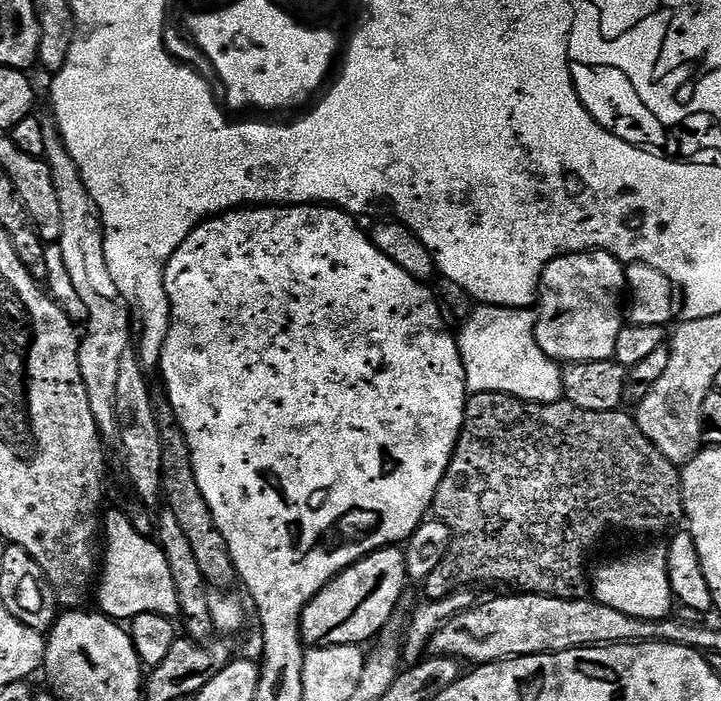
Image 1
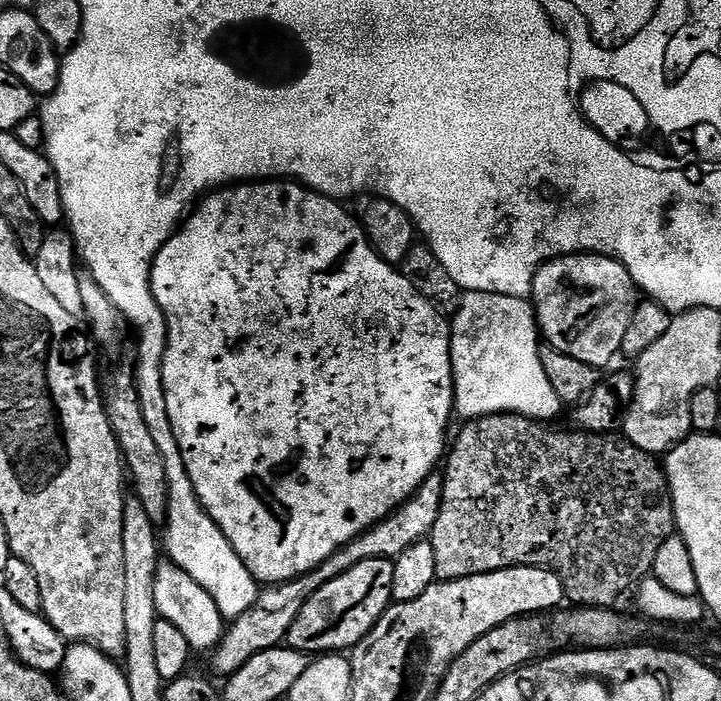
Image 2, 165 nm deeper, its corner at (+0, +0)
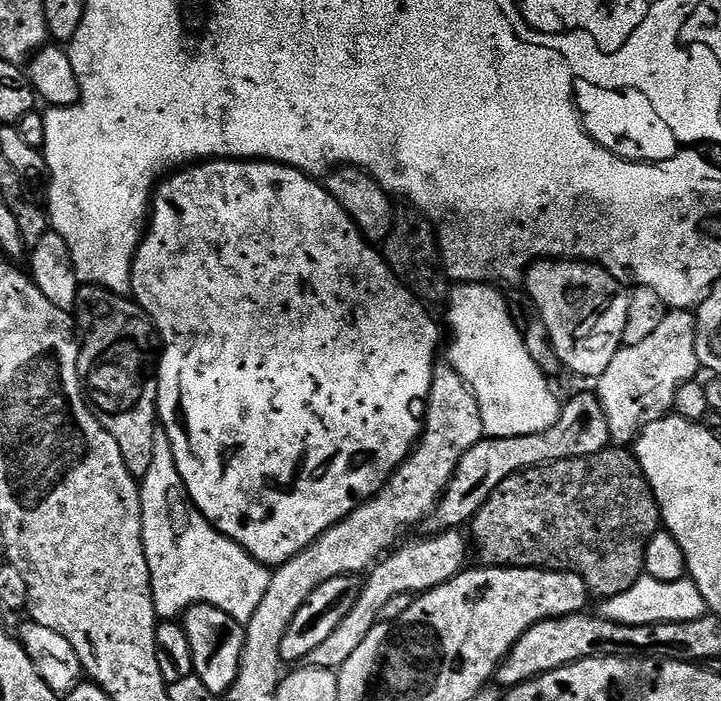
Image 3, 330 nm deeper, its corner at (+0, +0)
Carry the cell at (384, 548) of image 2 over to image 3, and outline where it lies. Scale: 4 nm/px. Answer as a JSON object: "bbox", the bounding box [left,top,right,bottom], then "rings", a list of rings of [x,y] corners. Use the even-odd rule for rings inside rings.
{"bbox":[422,391,611,534],"rings":[[[595,391],[580,392],[569,404],[567,402],[561,407],[557,422],[548,430],[543,430],[542,433],[522,434],[521,437],[485,438],[478,441],[470,450],[466,450],[462,462],[458,462],[443,496],[436,504],[436,509],[427,520],[423,521],[422,528],[425,528],[423,531],[428,534],[435,534],[463,529],[472,517],[478,514],[478,510],[488,501],[490,494],[494,494],[494,490],[498,486],[502,486],[502,482],[506,482],[506,478],[524,472],[527,468],[540,468],[543,464],[552,464],[555,460],[569,460],[579,456],[598,454],[603,448],[607,448],[611,444],[608,419],[602,410],[599,395]]]}

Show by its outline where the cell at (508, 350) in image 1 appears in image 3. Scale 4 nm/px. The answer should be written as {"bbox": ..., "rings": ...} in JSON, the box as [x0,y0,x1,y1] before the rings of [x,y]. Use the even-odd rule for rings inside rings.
{"bbox":[446,283,562,437],"rings":[[[457,283],[450,291],[446,302],[448,322],[452,330],[452,342],[447,363],[471,386],[482,413],[485,437],[521,437],[522,434],[542,433],[558,420],[562,407],[554,394],[549,377],[541,370],[526,348],[523,329],[515,322],[503,296],[493,285]]]}

